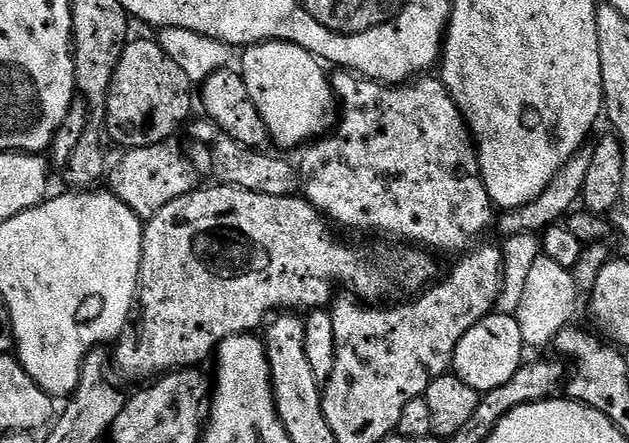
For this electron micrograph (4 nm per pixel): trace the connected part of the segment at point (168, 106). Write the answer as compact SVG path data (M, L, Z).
M129 40L110 83L107 136L111 140L113 137L124 151L167 141L184 120L187 122L193 116L192 101L194 105L194 83L182 72L182 67L162 51L159 40Z

